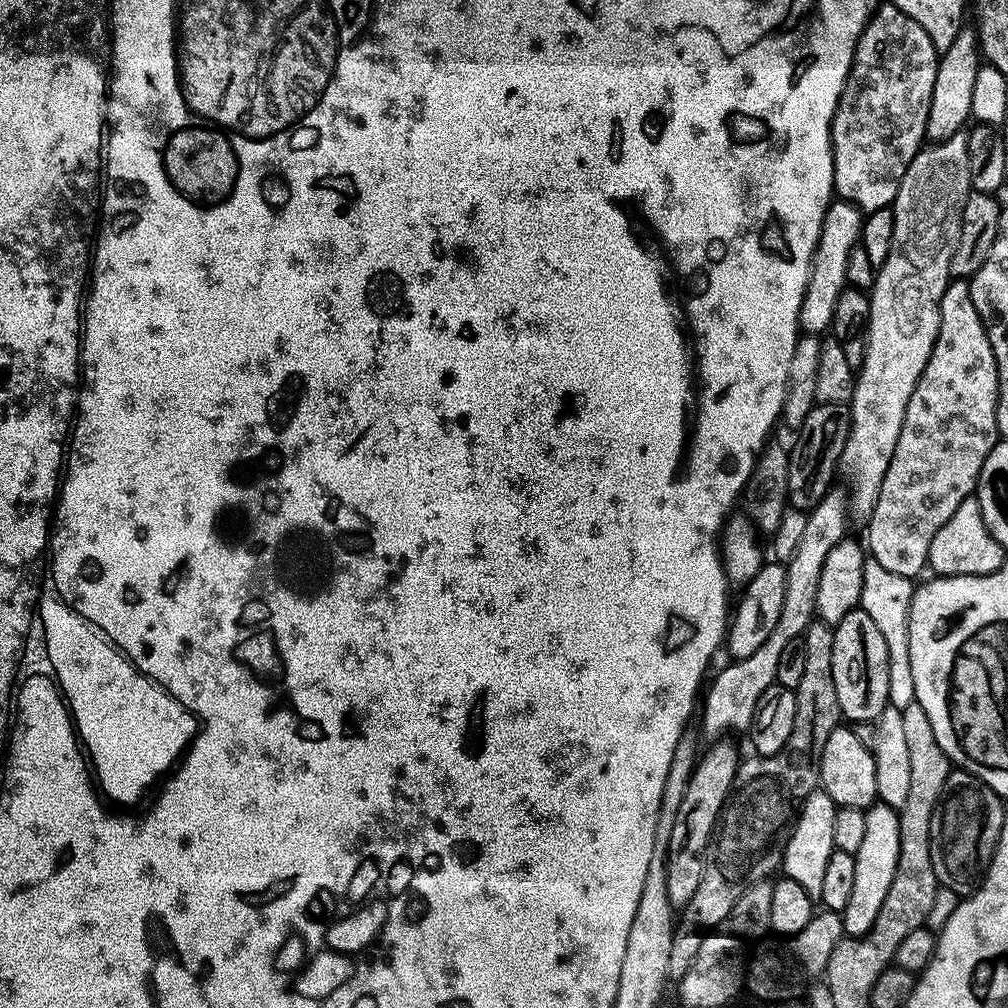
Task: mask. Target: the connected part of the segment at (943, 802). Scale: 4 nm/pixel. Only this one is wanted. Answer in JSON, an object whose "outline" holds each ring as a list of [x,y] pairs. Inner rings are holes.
{"outline":[[[952,771],[946,782],[944,797],[940,799],[938,810],[934,810],[934,822],[930,826],[930,858],[934,858],[934,874],[943,891],[967,898],[983,886],[984,878],[996,857],[1002,830],[1006,827],[1004,808],[1005,801],[1000,799],[997,792],[990,790],[986,782],[982,782],[977,776],[971,776],[968,772]]]}

